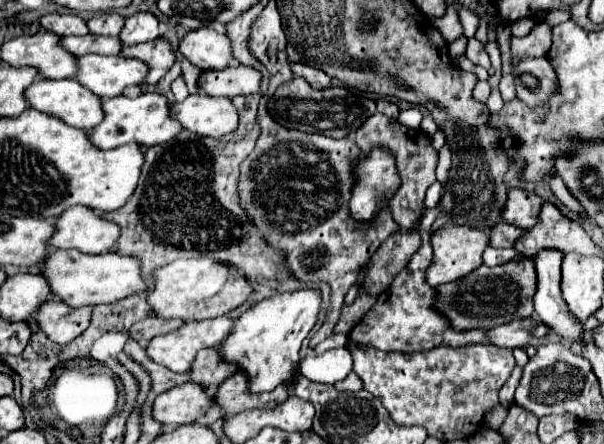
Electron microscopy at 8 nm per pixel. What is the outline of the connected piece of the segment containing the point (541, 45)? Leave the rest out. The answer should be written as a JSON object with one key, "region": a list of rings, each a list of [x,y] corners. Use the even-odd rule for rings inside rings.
{"region":[[[539,22],[527,36],[511,38],[511,54],[513,62],[523,56],[545,56],[551,46],[551,26],[547,22]]]}

